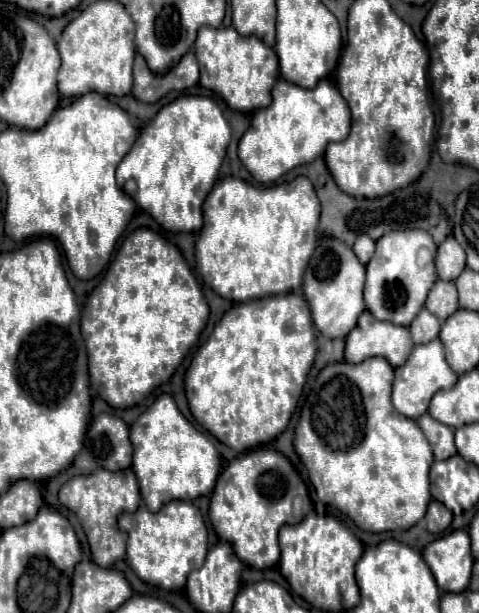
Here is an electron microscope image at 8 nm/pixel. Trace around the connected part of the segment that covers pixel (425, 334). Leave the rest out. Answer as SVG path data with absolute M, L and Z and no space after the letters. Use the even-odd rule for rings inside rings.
M425 308L419 312L419 316L411 322L409 326L409 332L411 332L411 338L413 338L413 344L425 344L425 342L431 342L439 336L439 320L435 316L431 316L431 312L427 312Z

